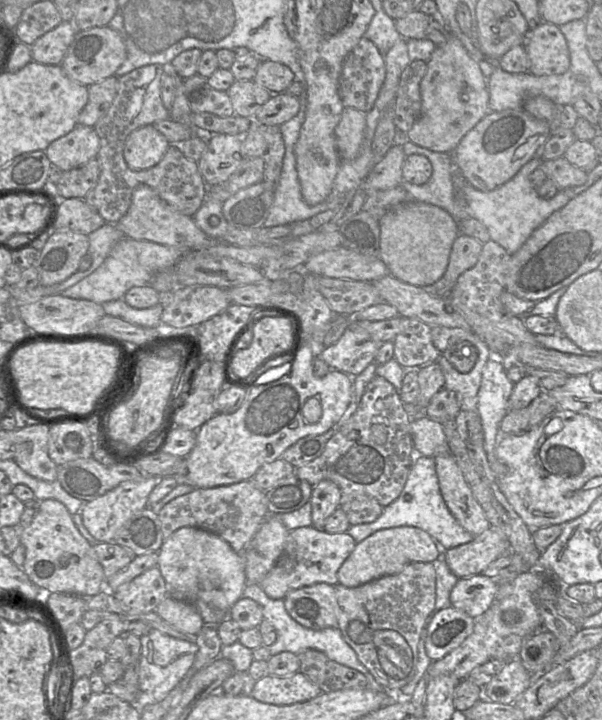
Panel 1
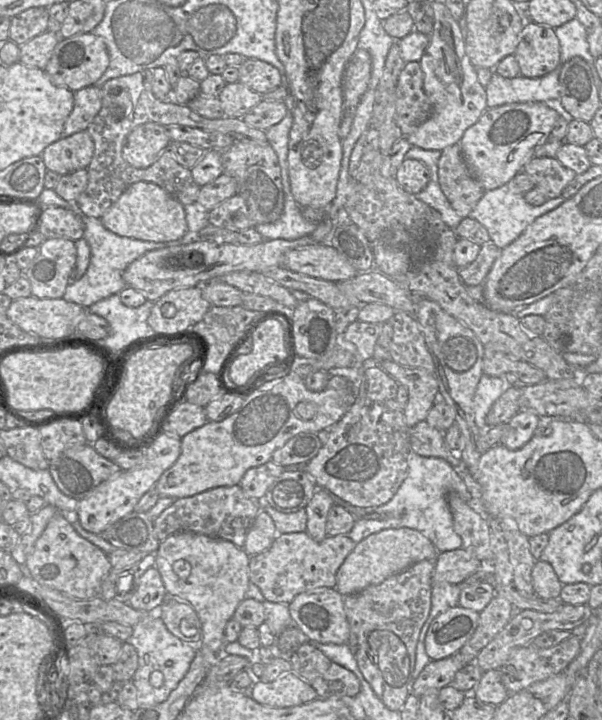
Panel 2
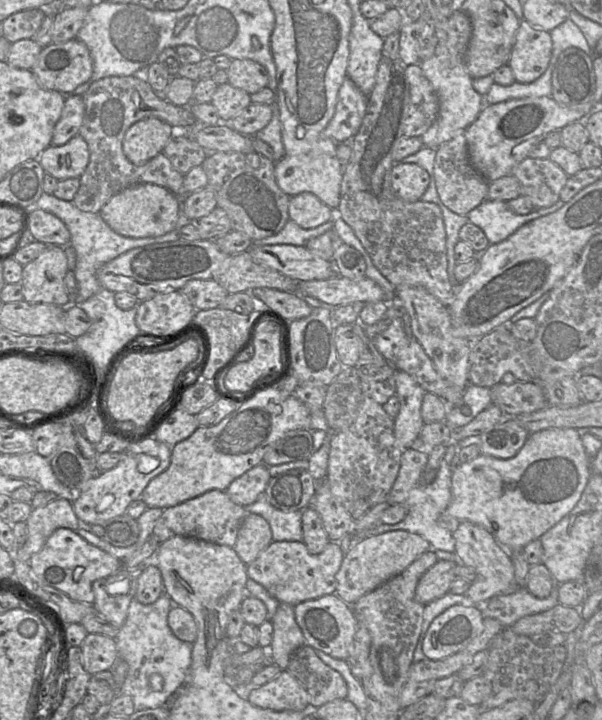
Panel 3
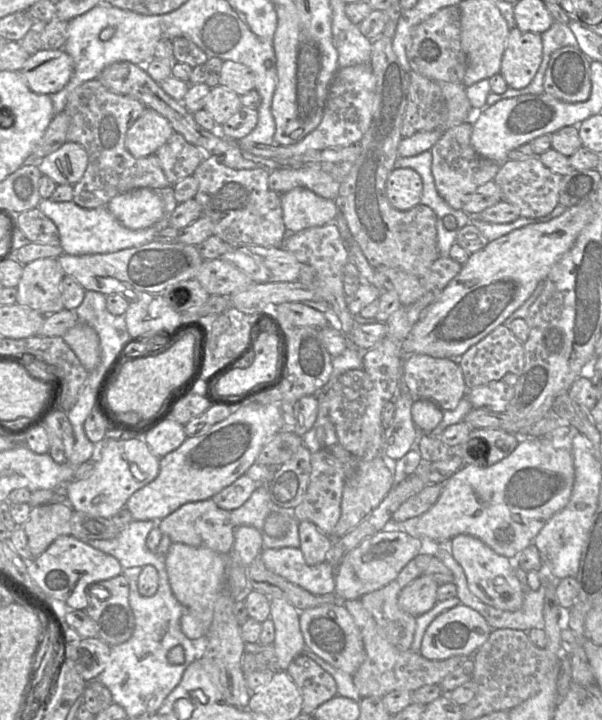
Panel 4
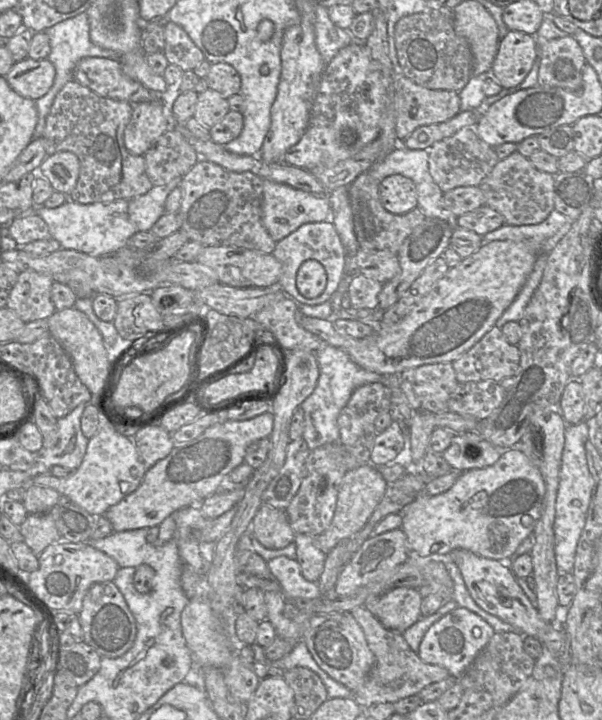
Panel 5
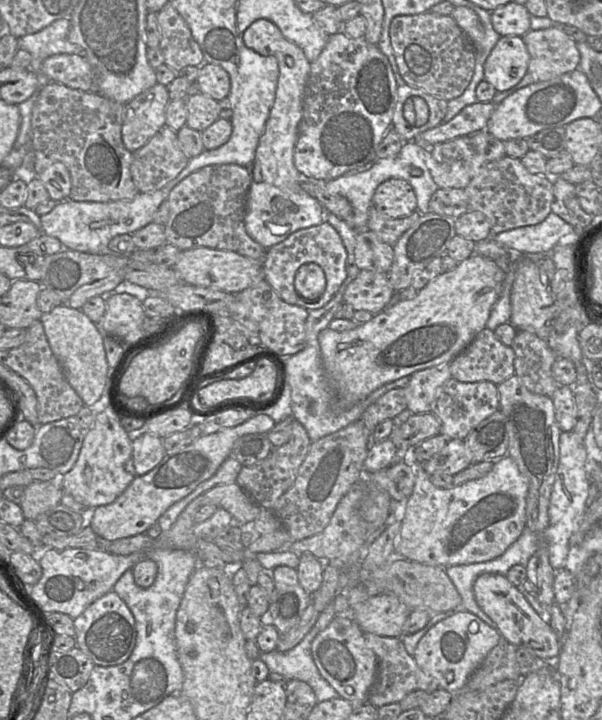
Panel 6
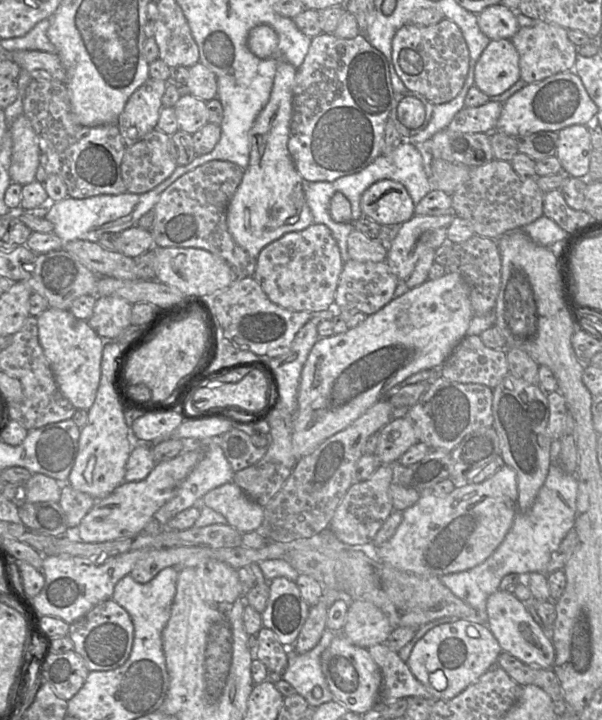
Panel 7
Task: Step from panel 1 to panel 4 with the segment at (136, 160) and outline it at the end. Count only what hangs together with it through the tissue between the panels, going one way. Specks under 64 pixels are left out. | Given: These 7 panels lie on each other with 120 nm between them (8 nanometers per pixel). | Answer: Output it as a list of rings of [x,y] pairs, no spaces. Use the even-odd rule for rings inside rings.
[[[147,108],[127,130],[125,147],[135,158],[150,156],[155,154],[173,133],[174,130],[165,117]]]

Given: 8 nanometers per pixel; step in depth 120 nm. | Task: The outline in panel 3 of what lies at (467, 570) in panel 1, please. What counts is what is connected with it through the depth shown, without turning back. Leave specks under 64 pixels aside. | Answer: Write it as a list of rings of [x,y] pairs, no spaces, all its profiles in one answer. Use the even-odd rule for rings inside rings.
[[[438,560],[419,580],[415,599],[427,605],[430,602],[449,593],[450,584],[455,580],[453,568],[457,565],[453,561]]]

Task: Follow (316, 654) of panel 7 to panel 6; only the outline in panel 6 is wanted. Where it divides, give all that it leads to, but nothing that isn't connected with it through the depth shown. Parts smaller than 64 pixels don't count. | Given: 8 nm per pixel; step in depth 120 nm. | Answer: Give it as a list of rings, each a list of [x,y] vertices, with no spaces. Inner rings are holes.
[[[331,602],[320,613],[316,624],[294,648],[286,652],[277,650],[261,652],[259,658],[267,665],[270,672],[278,673],[287,679],[301,680],[315,691],[317,702],[340,697],[337,691],[321,675],[312,657],[312,642],[317,634],[328,627],[336,616]]]

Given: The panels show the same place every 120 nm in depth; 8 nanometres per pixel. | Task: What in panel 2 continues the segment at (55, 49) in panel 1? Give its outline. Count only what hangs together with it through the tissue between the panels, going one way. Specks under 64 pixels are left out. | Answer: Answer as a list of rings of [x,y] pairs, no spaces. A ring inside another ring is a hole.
[[[49,31],[30,39],[20,46],[19,62],[44,70],[60,39],[59,33]]]

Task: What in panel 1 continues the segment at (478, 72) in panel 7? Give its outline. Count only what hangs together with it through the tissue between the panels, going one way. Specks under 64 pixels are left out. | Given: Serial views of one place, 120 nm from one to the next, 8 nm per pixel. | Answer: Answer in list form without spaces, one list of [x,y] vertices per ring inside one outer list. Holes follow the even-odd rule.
[[[541,22],[534,29],[529,29],[524,44],[530,61],[529,66],[530,73],[536,76],[555,75],[555,74],[563,74],[569,69],[571,62],[567,41],[557,25],[549,22]]]

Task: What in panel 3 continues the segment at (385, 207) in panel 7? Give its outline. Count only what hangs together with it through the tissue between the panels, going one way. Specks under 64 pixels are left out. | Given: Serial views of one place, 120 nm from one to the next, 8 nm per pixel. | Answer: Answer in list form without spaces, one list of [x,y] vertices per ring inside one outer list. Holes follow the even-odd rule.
[[[396,163],[391,172],[391,183],[396,195],[405,202],[419,201],[426,192],[430,176],[414,163]]]

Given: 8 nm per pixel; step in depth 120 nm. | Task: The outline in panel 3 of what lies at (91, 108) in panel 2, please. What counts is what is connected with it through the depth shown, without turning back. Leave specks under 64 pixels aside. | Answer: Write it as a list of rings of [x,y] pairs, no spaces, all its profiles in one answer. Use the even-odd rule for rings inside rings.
[[[75,94],[66,95],[61,116],[53,130],[51,145],[63,145],[72,137],[79,135],[84,113],[85,104],[83,96]]]

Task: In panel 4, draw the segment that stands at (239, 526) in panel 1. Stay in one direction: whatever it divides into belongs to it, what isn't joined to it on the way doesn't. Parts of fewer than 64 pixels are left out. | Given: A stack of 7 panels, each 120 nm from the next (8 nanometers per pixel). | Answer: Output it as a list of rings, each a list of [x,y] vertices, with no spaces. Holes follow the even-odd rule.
[[[212,498],[189,502],[158,521],[157,526],[162,534],[171,539],[172,543],[177,542],[194,547],[204,547],[221,554],[229,554],[234,543],[234,526],[231,522],[230,512],[219,508]]]

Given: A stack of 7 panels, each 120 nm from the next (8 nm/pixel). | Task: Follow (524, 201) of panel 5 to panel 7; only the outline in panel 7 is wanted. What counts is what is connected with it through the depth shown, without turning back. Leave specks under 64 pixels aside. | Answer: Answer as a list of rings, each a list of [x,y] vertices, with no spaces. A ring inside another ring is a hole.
[[[494,159],[484,165],[477,166],[477,167],[470,167],[468,179],[462,185],[460,185],[459,188],[452,195],[452,212],[455,216],[469,221],[473,226],[475,235],[488,237],[491,239],[498,239],[506,232],[521,231],[521,228],[523,228],[527,224],[530,224],[531,222],[535,221],[536,219],[544,215],[543,202],[544,202],[545,193],[546,192],[542,191],[538,186],[536,182],[536,177],[521,176],[513,170],[511,163],[509,161]]]

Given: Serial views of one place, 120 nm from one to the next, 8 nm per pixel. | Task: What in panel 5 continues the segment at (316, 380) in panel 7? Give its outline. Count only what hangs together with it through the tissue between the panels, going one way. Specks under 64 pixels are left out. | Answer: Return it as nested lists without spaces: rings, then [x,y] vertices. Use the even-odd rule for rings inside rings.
[[[494,240],[450,268],[400,321],[376,327],[371,335],[357,339],[342,334],[328,319],[297,313],[297,322],[327,344],[344,350],[361,368],[390,376],[417,366],[454,362],[476,344],[511,305],[541,251],[536,241]]]

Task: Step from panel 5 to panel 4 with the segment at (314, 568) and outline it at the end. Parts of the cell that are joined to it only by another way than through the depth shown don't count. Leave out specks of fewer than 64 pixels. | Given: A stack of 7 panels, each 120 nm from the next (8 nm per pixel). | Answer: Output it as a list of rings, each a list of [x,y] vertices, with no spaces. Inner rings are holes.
[[[302,521],[299,523],[299,538],[307,565],[315,566],[326,561],[333,544],[331,537],[322,533],[314,523]]]

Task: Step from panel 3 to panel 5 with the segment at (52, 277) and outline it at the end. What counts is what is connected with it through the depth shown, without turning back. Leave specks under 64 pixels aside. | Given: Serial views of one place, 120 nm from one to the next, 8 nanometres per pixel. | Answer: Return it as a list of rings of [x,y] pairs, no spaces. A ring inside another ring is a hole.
[[[34,270],[19,272],[17,281],[9,291],[6,307],[13,310],[25,323],[49,318],[55,311],[51,300],[54,280]]]

